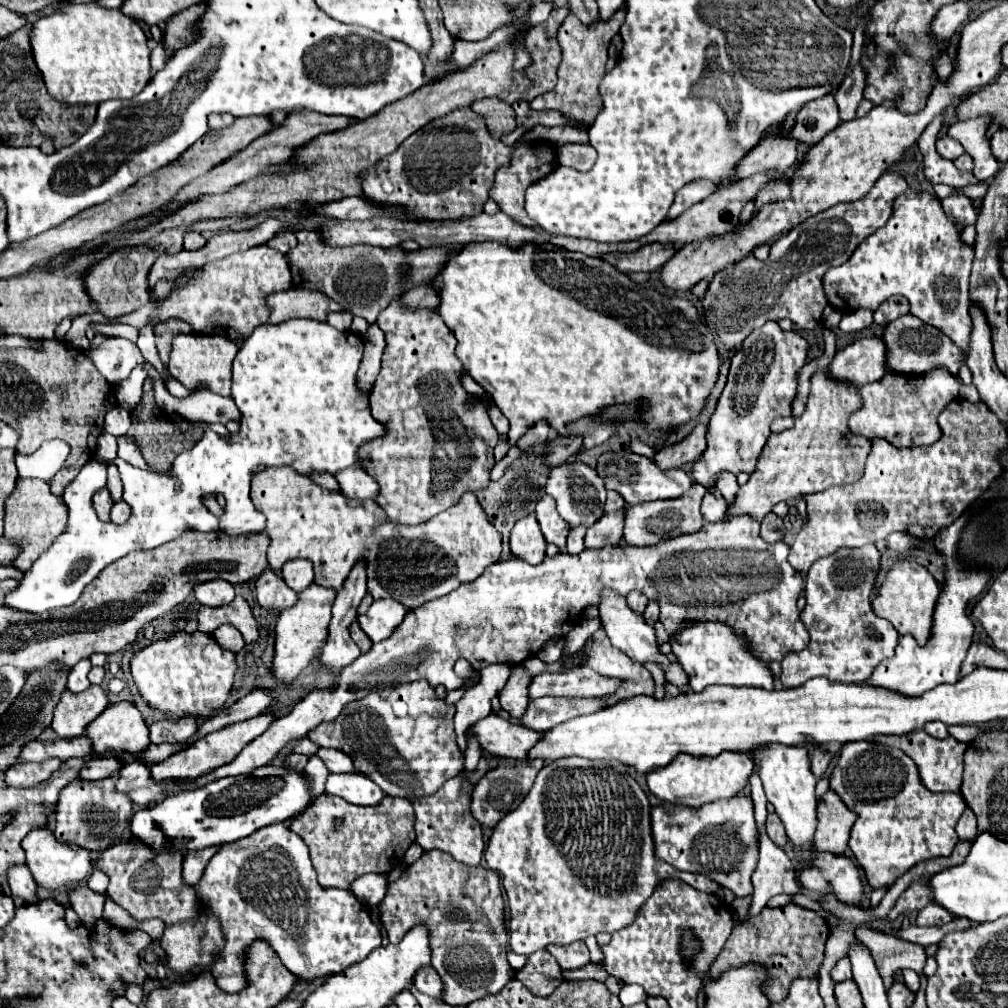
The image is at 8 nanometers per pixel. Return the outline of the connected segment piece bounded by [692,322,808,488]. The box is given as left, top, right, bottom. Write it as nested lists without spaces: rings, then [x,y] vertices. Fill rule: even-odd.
[[[766,322],[762,328],[754,330],[742,342],[740,350],[732,358],[726,386],[722,390],[722,396],[718,398],[716,410],[714,410],[710,424],[708,424],[708,448],[692,468],[696,482],[710,488],[714,484],[714,476],[720,470],[728,470],[728,472],[734,472],[734,474],[738,474],[738,472],[750,474],[756,468],[756,458],[758,458],[760,450],[764,448],[764,444],[770,436],[772,420],[778,418],[778,416],[792,416],[790,404],[796,396],[796,374],[804,366],[806,354],[808,354],[808,342],[794,330],[784,332],[778,326],[778,322]]]

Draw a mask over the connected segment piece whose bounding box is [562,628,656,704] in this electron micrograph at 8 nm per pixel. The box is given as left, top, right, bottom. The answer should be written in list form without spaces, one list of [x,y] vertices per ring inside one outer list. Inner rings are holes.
[[[602,628],[596,630],[596,632],[586,640],[586,644],[584,644],[584,648],[582,648],[580,652],[570,654],[570,656],[564,654],[562,660],[564,660],[564,662],[570,662],[570,660],[576,660],[576,658],[580,658],[580,656],[582,656],[580,666],[588,666],[588,668],[592,668],[594,672],[600,672],[602,676],[612,676],[612,678],[618,678],[618,680],[620,680],[620,688],[616,688],[616,696],[602,696],[602,700],[604,700],[606,704],[616,704],[620,698],[630,698],[630,696],[640,694],[652,696],[654,690],[656,690],[656,682],[654,682],[652,674],[650,674],[642,664],[632,662],[632,660],[630,660],[626,654],[622,654],[618,648],[612,648],[612,644],[610,644],[610,640],[608,640],[608,636],[606,636],[606,632],[604,632]]]

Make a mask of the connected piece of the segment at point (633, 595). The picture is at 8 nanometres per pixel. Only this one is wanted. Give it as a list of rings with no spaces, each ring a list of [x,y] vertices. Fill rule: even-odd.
[[[632,590],[628,596],[626,596],[626,602],[628,602],[628,606],[632,608],[632,610],[636,610],[636,612],[644,612],[644,608],[646,608],[646,604],[648,604],[648,598],[642,594],[642,592],[636,592],[636,590]]]

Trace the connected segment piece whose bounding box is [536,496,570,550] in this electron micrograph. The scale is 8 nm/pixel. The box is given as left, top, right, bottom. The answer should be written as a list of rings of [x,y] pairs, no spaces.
[[[544,496],[538,504],[536,504],[536,518],[540,522],[542,534],[546,538],[546,542],[556,544],[560,550],[566,548],[566,536],[570,532],[568,522],[558,514],[556,510],[556,502],[550,496]]]

